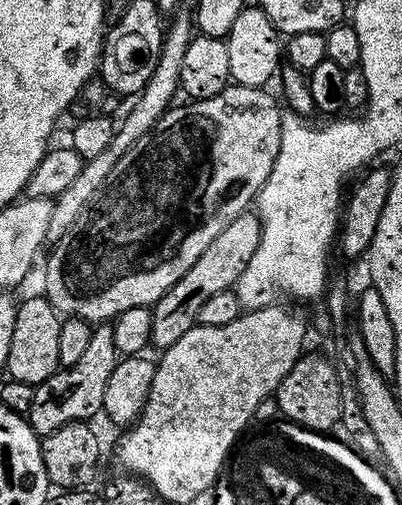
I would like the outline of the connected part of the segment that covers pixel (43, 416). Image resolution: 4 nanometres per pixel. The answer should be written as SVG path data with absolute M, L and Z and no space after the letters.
M105 321L92 327L90 343L78 363L56 371L46 381L35 384L27 420L37 435L43 437L62 429L67 423L82 423L91 420L91 415L99 416L104 409L103 395L106 393L106 380L114 373L118 352L114 345L112 323Z

